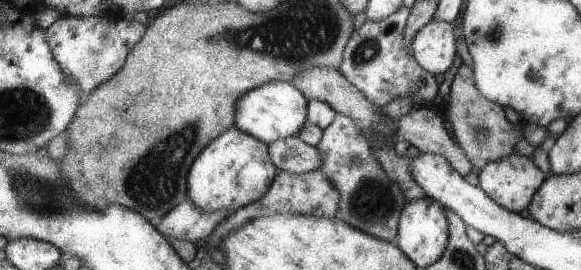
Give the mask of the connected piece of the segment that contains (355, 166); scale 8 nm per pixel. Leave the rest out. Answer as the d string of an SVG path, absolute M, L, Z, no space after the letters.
M336 114L332 122L322 129L320 141L316 144L316 150L321 157L321 163L317 171L321 172L331 182L331 185L339 194L337 211L335 217L343 220L351 227L365 232L367 235L393 243L397 235L400 213L407 203L401 188L384 172L376 157L372 154L371 145L363 131L357 127L359 123L349 116Z

